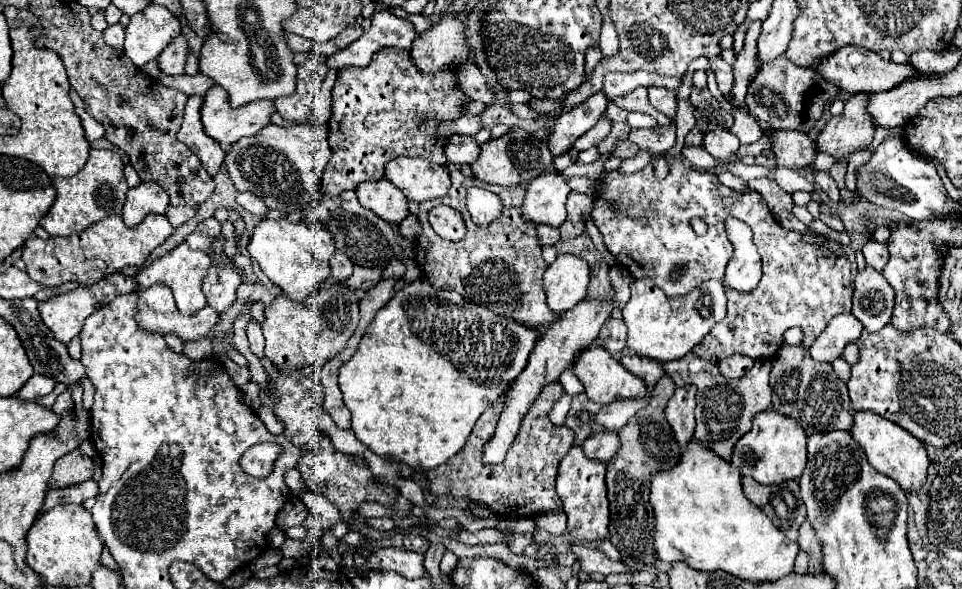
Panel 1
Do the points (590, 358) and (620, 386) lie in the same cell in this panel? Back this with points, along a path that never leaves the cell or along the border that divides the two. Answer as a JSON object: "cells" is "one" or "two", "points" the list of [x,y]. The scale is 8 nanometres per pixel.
{"cells":"one","points":[[604,374]]}

